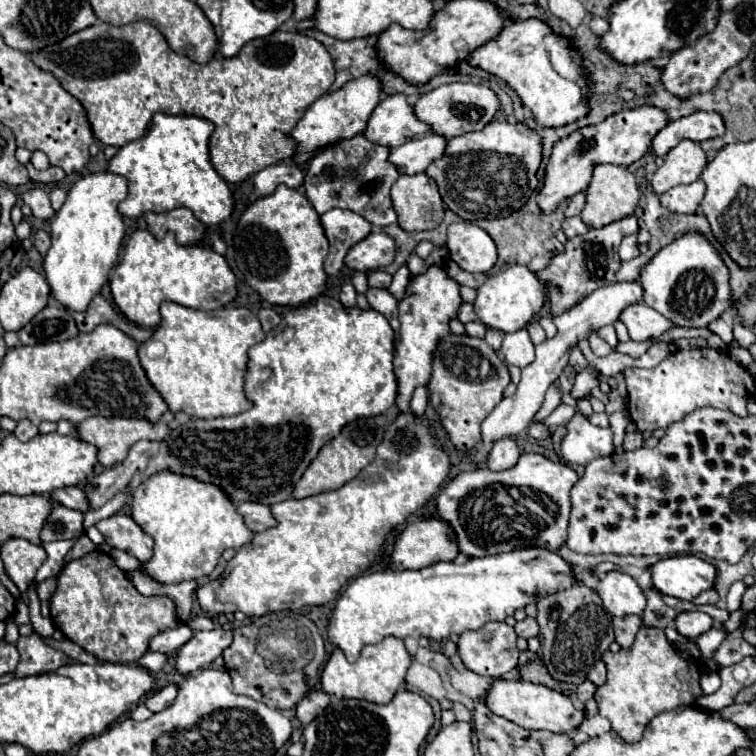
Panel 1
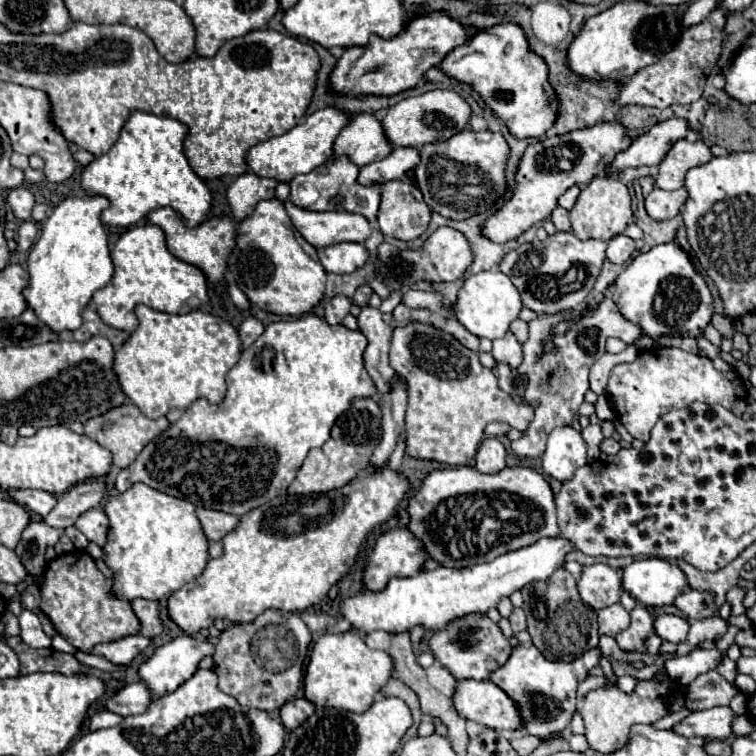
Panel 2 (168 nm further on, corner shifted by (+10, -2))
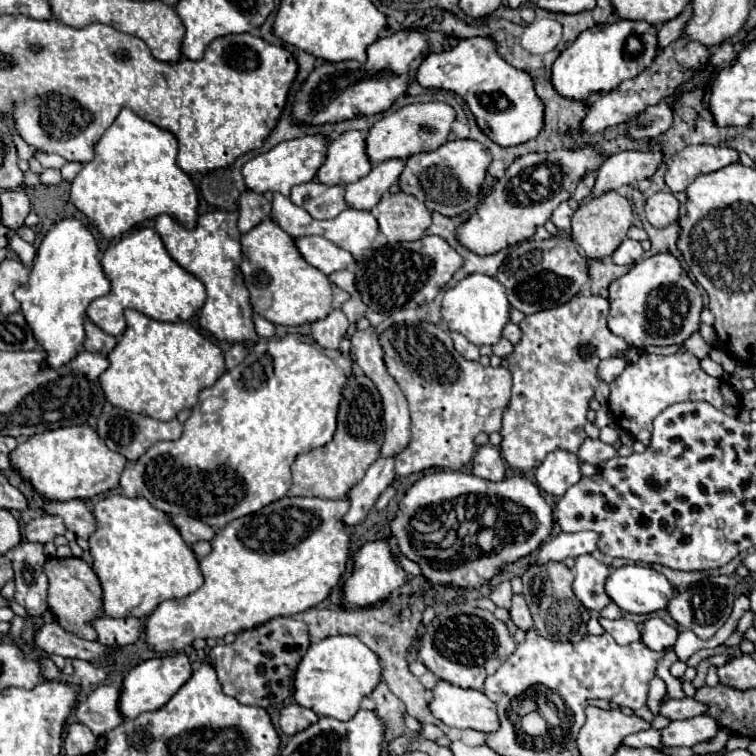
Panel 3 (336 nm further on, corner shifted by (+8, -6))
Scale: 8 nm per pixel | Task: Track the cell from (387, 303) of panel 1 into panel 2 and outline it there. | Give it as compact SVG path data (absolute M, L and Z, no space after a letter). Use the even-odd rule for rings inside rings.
M362 307L358 315L358 329L366 335L368 347L364 351L366 371L378 391L378 395L392 391L394 369L388 365L388 351L392 339L392 327L382 321L382 313L372 307Z

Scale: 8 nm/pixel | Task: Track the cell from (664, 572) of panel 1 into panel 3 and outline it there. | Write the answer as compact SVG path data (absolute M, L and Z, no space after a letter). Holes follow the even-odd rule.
M624 565L610 571L606 591L626 613L654 613L666 609L676 589L652 567Z

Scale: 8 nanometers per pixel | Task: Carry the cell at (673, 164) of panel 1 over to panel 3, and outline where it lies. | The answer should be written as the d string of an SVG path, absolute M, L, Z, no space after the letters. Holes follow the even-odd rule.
M688 145L672 157L666 171L666 185L672 193L680 193L700 173L712 173L736 161L738 161L738 151L730 147Z

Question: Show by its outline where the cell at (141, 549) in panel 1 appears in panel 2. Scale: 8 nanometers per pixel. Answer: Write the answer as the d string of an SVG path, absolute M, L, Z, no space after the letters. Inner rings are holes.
M90 509L82 513L74 523L74 527L80 529L88 537L88 541L104 547L106 533L108 533L108 517L102 509Z

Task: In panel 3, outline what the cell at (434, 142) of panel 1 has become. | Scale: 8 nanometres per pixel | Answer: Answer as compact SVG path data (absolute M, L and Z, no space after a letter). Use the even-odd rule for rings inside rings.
M388 159L376 165L366 177L346 185L346 199L350 207L368 211L374 205L378 205L382 195L388 193L390 187L398 181L402 171L404 171L402 159Z

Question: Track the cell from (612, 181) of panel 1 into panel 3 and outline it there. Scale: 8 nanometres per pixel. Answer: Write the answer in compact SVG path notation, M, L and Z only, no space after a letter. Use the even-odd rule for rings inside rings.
M606 191L598 197L584 201L572 215L572 239L582 247L588 259L612 255L614 249L626 239L632 225L632 205L618 191Z

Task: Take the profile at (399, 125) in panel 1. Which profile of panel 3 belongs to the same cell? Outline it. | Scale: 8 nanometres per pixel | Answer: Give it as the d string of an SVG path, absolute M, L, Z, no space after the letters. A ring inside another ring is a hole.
M346 131L326 151L326 161L320 167L316 179L320 183L354 183L372 169L372 161L366 153L366 135L362 131Z

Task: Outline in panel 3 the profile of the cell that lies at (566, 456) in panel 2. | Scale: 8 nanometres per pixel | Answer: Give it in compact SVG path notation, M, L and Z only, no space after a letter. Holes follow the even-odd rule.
M556 449L548 453L536 471L538 487L556 497L564 495L568 487L580 481L580 477L580 459L576 457L576 453L570 453L566 449Z

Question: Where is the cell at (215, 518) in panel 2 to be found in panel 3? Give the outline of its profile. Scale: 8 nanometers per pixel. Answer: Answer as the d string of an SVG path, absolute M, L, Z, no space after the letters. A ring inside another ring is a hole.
M172 515L172 523L176 523L182 539L188 545L196 545L198 541L212 541L216 535L216 531L210 525L198 519L192 519L188 515Z

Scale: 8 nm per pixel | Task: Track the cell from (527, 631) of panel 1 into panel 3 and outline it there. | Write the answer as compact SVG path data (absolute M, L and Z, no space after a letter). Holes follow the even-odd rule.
M514 595L512 597L512 607L510 607L510 615L512 615L512 621L518 629L522 631L528 631L532 627L532 617L530 617L530 611L528 611L528 605L524 601L522 595Z

